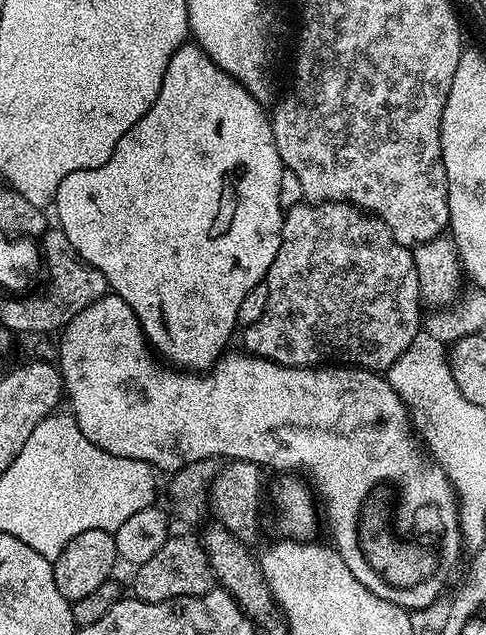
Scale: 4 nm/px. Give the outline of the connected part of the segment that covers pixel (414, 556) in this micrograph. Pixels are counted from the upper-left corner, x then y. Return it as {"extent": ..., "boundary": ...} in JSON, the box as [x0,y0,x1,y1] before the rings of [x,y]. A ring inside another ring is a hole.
{"extent":[56,294,459,610],"boundary":[[[113,294],[102,296],[96,302],[92,302],[92,306],[80,310],[80,314],[76,314],[69,324],[65,325],[61,336],[62,345],[58,348],[56,367],[62,373],[64,396],[68,404],[70,400],[71,409],[69,408],[69,411],[80,426],[84,438],[88,438],[88,442],[92,442],[108,454],[116,454],[120,458],[136,458],[151,466],[156,462],[161,462],[166,468],[175,468],[177,472],[184,464],[195,464],[201,460],[214,462],[217,461],[217,456],[226,456],[227,461],[247,460],[266,470],[275,468],[275,473],[278,474],[301,474],[312,485],[324,509],[324,524],[325,527],[326,524],[330,527],[331,538],[329,539],[333,547],[338,549],[338,557],[342,559],[344,566],[348,566],[348,570],[352,570],[352,578],[356,578],[360,586],[376,594],[376,598],[384,598],[407,610],[426,608],[429,604],[437,602],[438,595],[445,590],[446,583],[449,582],[450,575],[453,574],[454,567],[458,564],[459,501],[456,499],[454,487],[444,470],[437,461],[424,454],[416,439],[406,404],[389,384],[385,375],[372,372],[368,368],[353,366],[289,368],[287,364],[277,364],[259,356],[251,356],[242,350],[227,351],[219,356],[216,363],[211,364],[208,370],[175,370],[170,366],[161,368],[157,364],[159,361],[152,355],[152,349],[145,333],[142,332],[132,306],[128,306],[124,298]]]}

